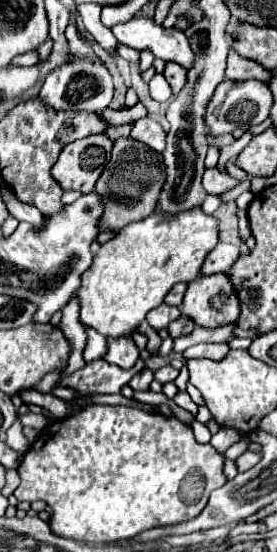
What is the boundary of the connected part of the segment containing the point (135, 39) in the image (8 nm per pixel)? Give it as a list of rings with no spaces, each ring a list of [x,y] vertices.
[[[135,16],[125,24],[113,26],[113,34],[119,44],[125,44],[135,50],[149,50],[155,58],[173,60],[185,68],[193,62],[193,52],[189,50],[189,42],[185,42],[185,34],[177,30],[165,30],[153,18]]]

